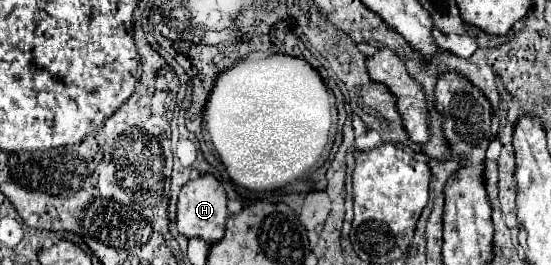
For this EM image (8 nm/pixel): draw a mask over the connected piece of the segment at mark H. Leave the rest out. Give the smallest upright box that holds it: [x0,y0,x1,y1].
[177,174,227,244]

